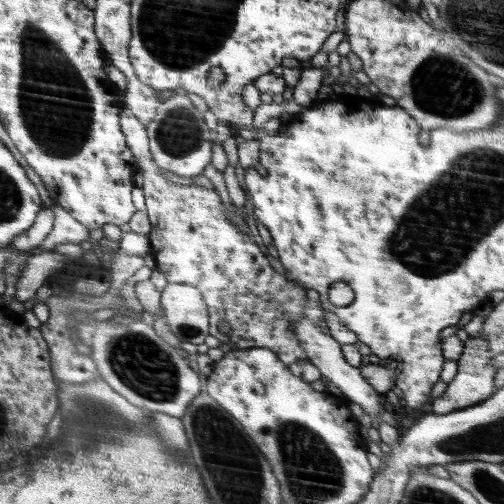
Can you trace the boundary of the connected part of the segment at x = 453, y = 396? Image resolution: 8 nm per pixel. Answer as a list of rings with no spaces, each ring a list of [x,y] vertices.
[[[465,337],[463,354],[458,360],[458,372],[447,383],[445,392],[433,400],[432,411],[436,414],[446,414],[456,409],[463,409],[476,403],[487,400],[496,390],[494,385],[494,376],[498,368],[492,365],[492,355],[488,353],[488,339],[486,337]]]

